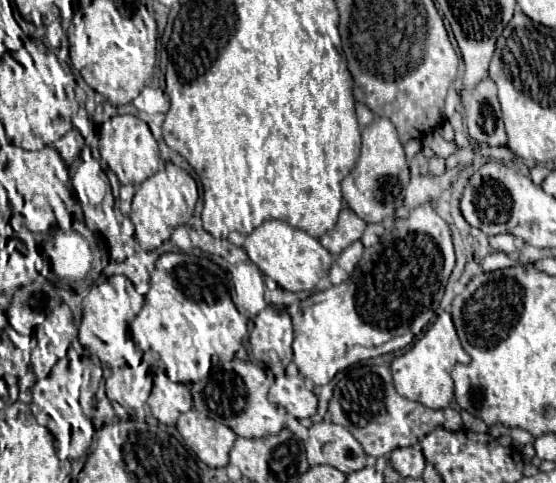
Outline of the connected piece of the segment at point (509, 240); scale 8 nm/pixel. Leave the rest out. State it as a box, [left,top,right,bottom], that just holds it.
[488,234,516,254]

